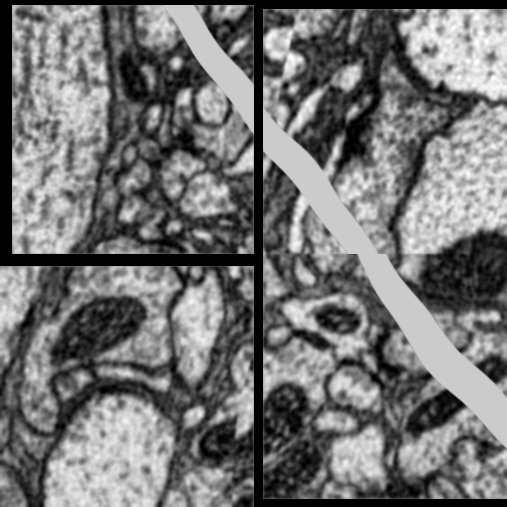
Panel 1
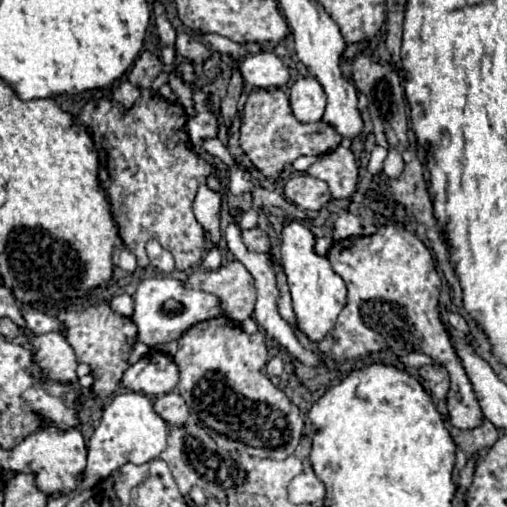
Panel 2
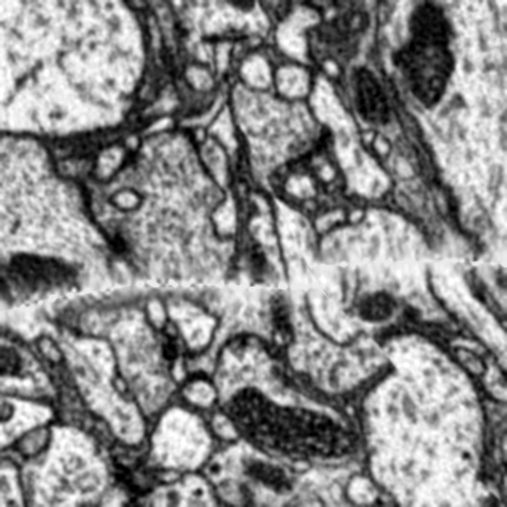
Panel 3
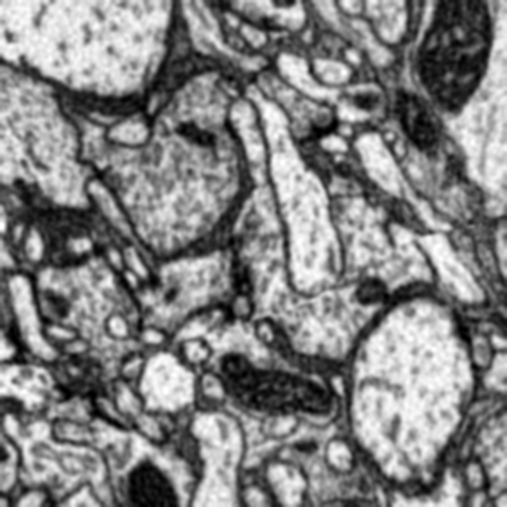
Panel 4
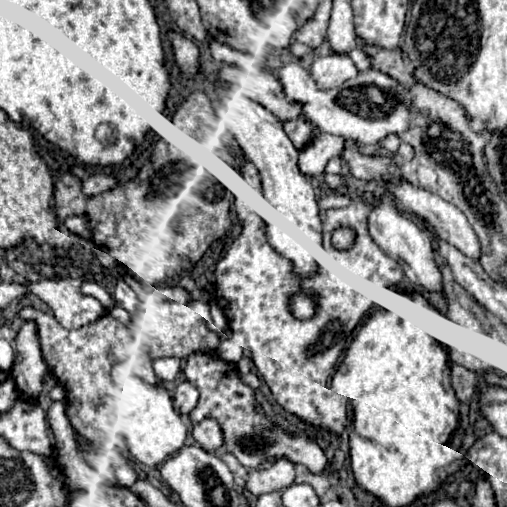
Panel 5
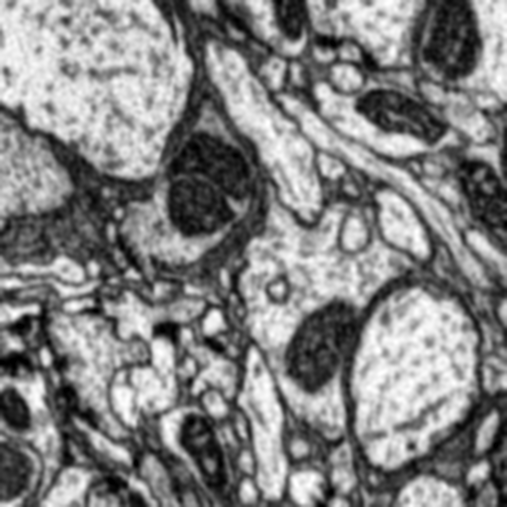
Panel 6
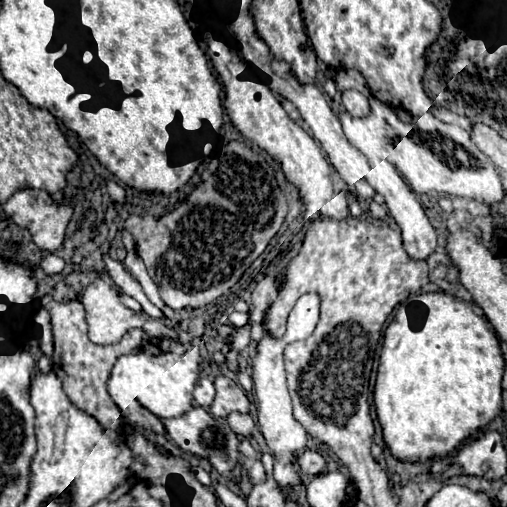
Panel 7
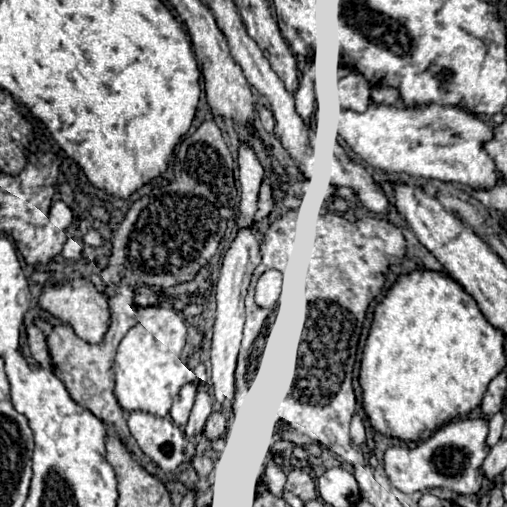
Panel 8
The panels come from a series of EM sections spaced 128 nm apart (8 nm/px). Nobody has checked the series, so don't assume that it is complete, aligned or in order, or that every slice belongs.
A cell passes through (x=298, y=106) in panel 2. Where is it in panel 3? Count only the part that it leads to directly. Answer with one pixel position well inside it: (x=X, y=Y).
(x=292, y=82)

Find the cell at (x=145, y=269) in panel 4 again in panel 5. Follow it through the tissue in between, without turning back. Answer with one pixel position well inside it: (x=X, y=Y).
(x=124, y=295)

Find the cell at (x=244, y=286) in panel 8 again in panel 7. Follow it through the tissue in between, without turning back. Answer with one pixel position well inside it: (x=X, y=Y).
(x=283, y=435)

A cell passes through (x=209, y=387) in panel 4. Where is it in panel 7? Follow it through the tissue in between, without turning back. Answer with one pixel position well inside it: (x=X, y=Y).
(x=241, y=424)

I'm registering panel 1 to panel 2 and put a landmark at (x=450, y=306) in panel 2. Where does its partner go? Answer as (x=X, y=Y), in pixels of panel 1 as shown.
(x=41, y=307)

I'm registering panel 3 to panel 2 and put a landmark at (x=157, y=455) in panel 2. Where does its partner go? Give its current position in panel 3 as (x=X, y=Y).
(x=205, y=471)

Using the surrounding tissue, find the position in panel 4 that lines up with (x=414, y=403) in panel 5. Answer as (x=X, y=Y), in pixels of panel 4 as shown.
(x=442, y=373)

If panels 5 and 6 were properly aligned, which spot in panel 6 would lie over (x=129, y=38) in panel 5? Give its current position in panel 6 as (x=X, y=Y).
(x=140, y=59)

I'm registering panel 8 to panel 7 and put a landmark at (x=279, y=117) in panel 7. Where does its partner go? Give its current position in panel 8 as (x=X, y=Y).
(x=244, y=106)

